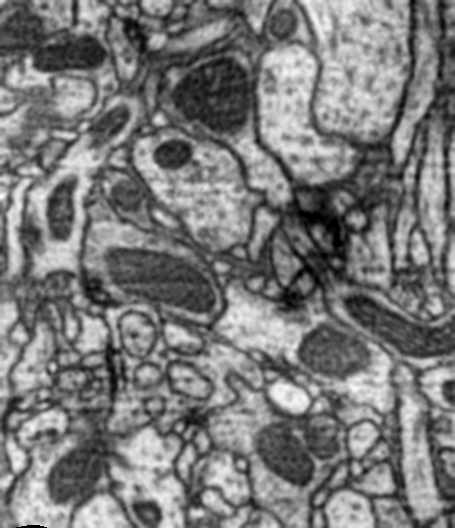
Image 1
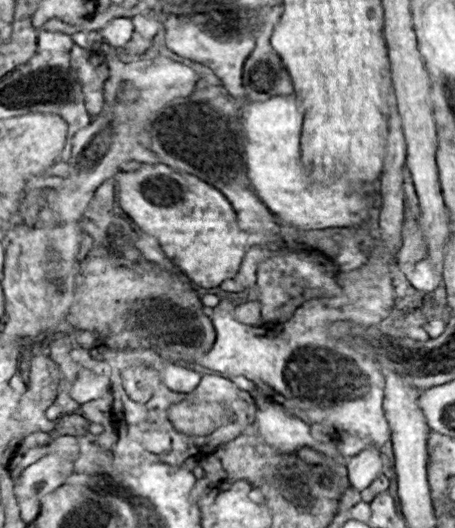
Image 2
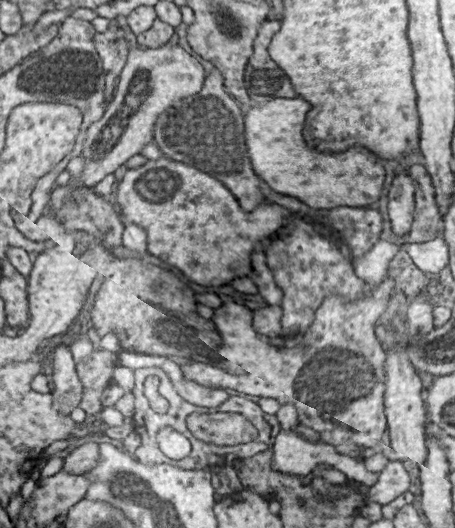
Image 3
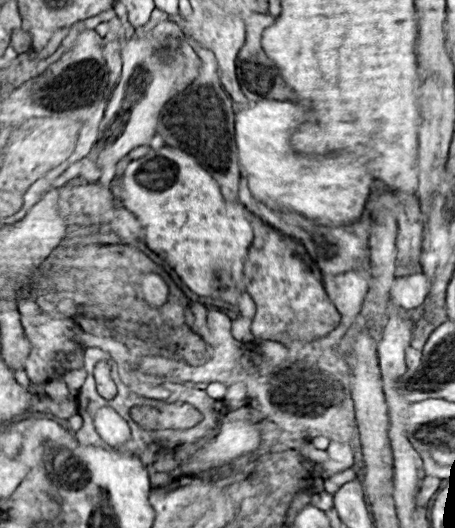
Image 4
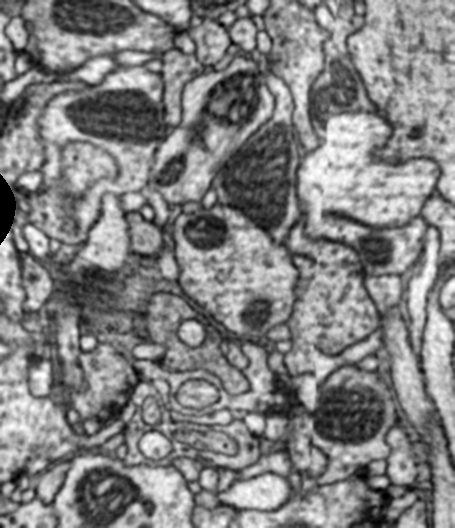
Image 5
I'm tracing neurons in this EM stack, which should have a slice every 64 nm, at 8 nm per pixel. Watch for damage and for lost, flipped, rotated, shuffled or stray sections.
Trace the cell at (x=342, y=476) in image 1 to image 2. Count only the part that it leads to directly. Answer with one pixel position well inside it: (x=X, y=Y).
(x=351, y=497)

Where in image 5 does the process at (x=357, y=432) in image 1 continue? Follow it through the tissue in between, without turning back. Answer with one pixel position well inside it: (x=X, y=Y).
(x=402, y=465)

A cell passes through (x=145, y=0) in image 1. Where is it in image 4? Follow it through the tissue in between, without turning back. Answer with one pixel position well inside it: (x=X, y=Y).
(x=140, y=8)

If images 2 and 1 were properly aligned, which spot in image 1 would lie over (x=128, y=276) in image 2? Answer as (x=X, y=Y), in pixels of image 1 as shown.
(x=132, y=229)

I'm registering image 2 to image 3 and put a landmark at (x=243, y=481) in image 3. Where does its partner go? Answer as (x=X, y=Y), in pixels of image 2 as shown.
(x=228, y=467)

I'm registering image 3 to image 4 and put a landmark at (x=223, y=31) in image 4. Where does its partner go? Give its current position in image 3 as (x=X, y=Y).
(x=230, y=44)

